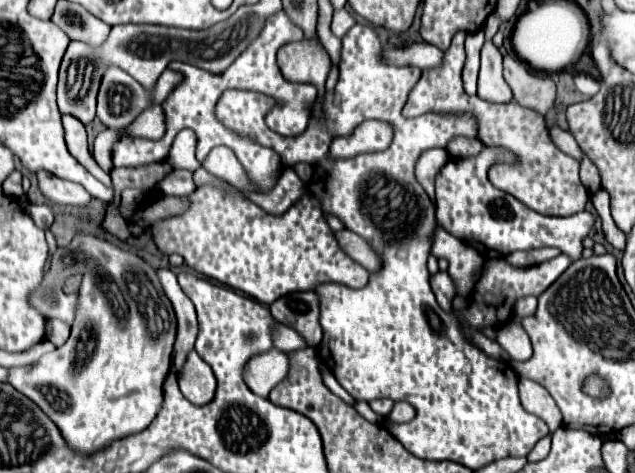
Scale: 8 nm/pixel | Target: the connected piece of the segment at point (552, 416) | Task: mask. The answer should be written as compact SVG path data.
M520 379L520 401L522 407L532 413L538 415L540 419L546 421L550 433L553 433L560 427L562 419L560 419L560 411L554 403L554 399L550 397L550 393L546 389L542 389L542 385L530 381L530 379Z

